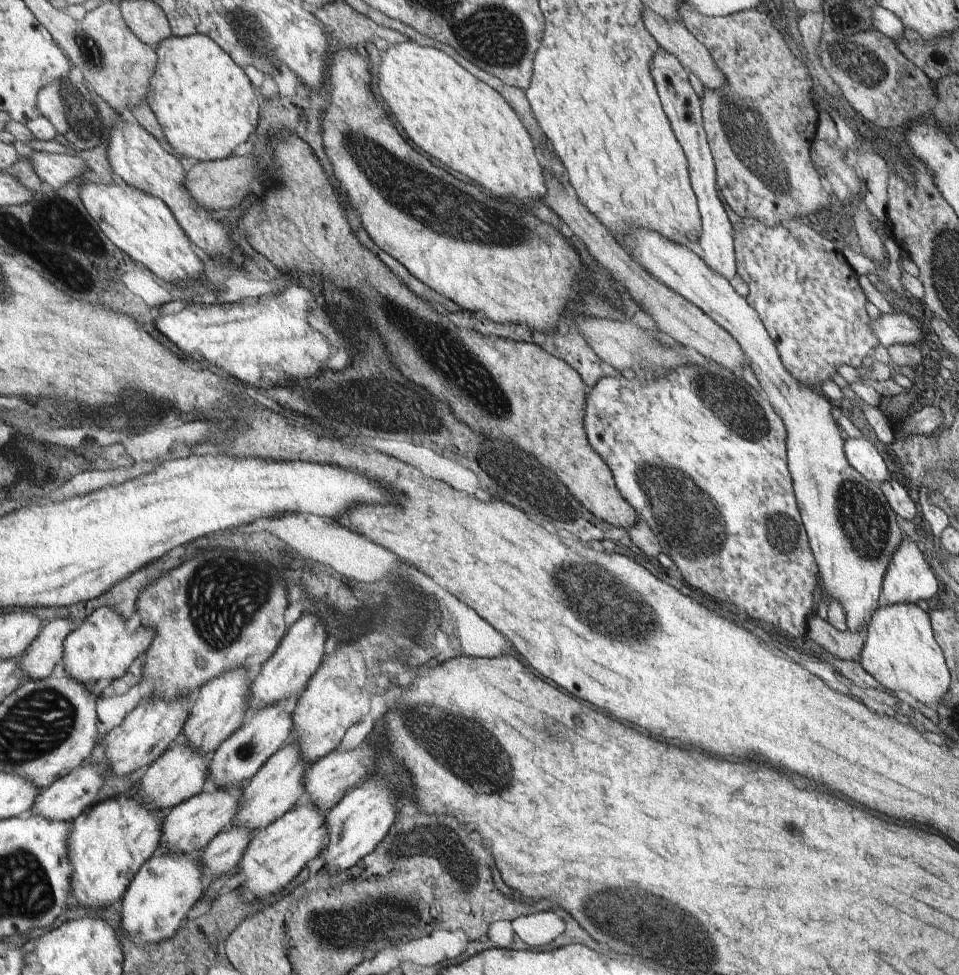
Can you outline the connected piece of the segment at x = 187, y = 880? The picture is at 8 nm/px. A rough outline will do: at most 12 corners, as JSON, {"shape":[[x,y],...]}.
{"shape":[[159,851],[123,895],[137,947],[175,937],[202,896],[199,854]]}

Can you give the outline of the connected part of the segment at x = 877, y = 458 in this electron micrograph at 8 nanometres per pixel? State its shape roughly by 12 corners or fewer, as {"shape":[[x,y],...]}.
{"shape":[[866,437],[845,438],[848,462],[869,481],[890,479],[886,460]]}

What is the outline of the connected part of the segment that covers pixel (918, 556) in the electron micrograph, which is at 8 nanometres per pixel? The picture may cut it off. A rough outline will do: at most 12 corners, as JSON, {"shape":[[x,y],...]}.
{"shape":[[908,535],[893,554],[883,593],[917,603],[938,590],[935,571]]}

